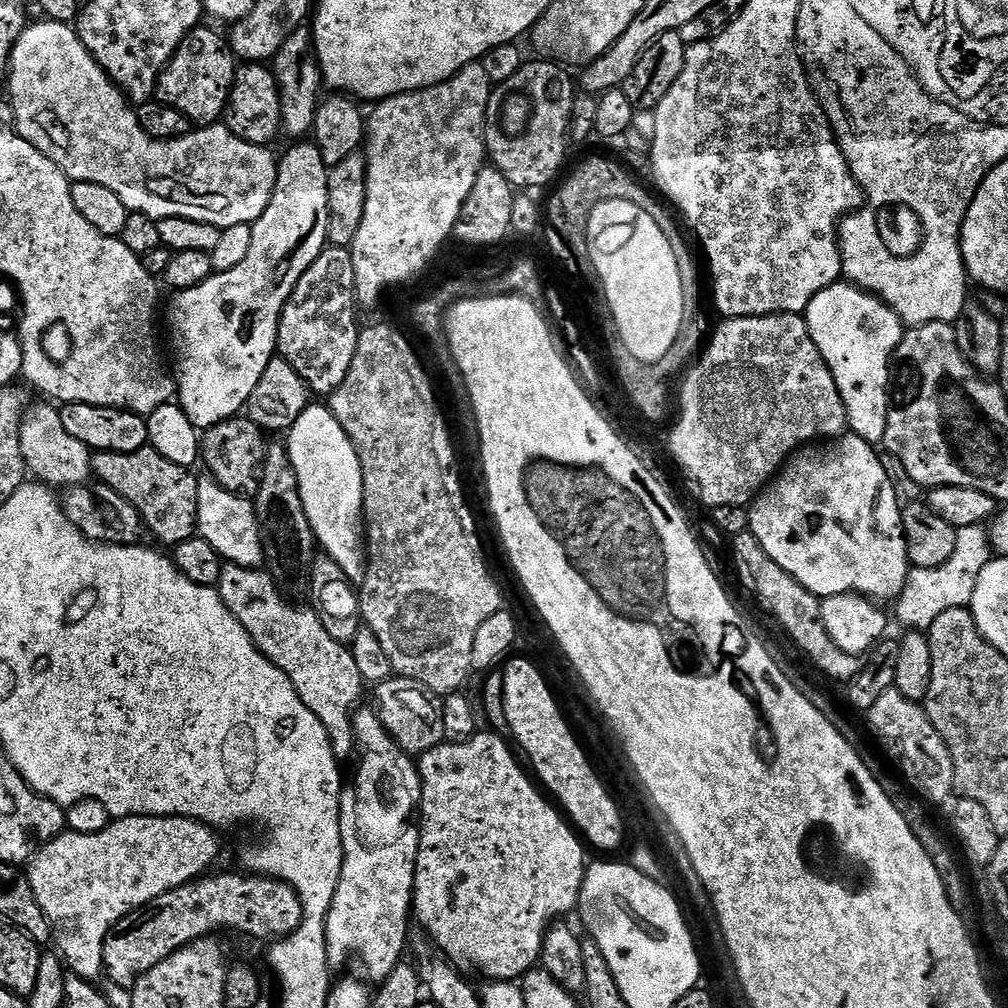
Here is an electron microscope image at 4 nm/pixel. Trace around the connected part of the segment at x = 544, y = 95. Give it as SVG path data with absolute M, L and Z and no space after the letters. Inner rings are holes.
M536 58L533 64L532 61L525 63L524 68L518 70L514 78L510 78L510 88L526 86L536 96L538 110L534 110L528 118L526 138L500 138L500 132L484 130L484 147L491 167L506 174L512 187L517 190L544 188L552 179L555 181L561 175L560 167L564 164L564 155L570 149L572 111L578 95L573 77L571 80L563 71L567 72L559 63Z

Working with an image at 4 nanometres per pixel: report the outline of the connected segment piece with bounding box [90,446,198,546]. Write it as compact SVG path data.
M145 446L137 450L136 452L97 452L91 457L90 468L94 473L95 479L102 484L108 484L116 492L120 492L122 498L126 498L129 503L133 504L134 507L140 511L140 517L144 519L144 527L149 533L152 532L161 540L164 544L169 544L169 546L175 546L186 542L191 538L191 536L197 535L196 530L196 507L198 506L198 490L196 489L198 480L197 477L192 477L193 474L189 469L183 468L180 465L175 465L174 462L170 462L169 459L164 458L162 454L158 453L151 446Z

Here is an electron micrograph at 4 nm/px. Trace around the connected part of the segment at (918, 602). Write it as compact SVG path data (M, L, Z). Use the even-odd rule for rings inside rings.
M983 525L957 529L956 536L954 554L946 564L936 569L913 567L909 571L907 582L894 602L894 618L903 625L903 629L926 632L939 614L944 614L948 609L971 605L978 575L992 559L991 544Z

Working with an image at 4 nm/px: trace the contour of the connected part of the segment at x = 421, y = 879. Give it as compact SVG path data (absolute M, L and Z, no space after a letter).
M480 730L466 742L461 744L445 742L419 757L420 780L424 784L424 789L422 790L422 798L418 809L420 849L416 855L416 877L414 878L414 890L412 892L412 907L414 909L415 923L417 920L428 931L429 938L441 948L437 949L453 965L459 966L461 969L473 968L474 971L488 976L484 978L489 981L511 980L516 982L527 976L533 968L540 964L542 942L544 936L548 933L550 922L556 922L567 917L564 915L571 908L573 911L579 905L580 891L584 887L586 864L584 865L585 845L577 836L573 825L555 807L552 809L548 805L549 797L535 783L532 785L528 781L529 773L527 771L524 773L520 769L519 762L512 757L512 752L508 749L509 741L505 740L500 736L495 736L492 732Z

